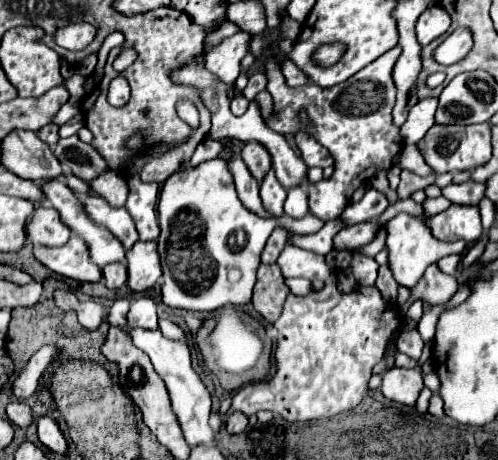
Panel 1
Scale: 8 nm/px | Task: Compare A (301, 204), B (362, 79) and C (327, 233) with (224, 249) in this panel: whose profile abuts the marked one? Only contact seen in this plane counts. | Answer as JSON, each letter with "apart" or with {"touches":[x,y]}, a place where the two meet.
{"A":{"touches":[295,218]},"B":{"touches":[317,217]},"C":{"touches":[313,232]}}

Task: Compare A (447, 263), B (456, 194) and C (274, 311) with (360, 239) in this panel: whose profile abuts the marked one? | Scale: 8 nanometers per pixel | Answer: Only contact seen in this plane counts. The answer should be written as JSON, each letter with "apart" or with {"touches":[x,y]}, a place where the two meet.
{"A":"apart","B":"apart","C":"apart"}

